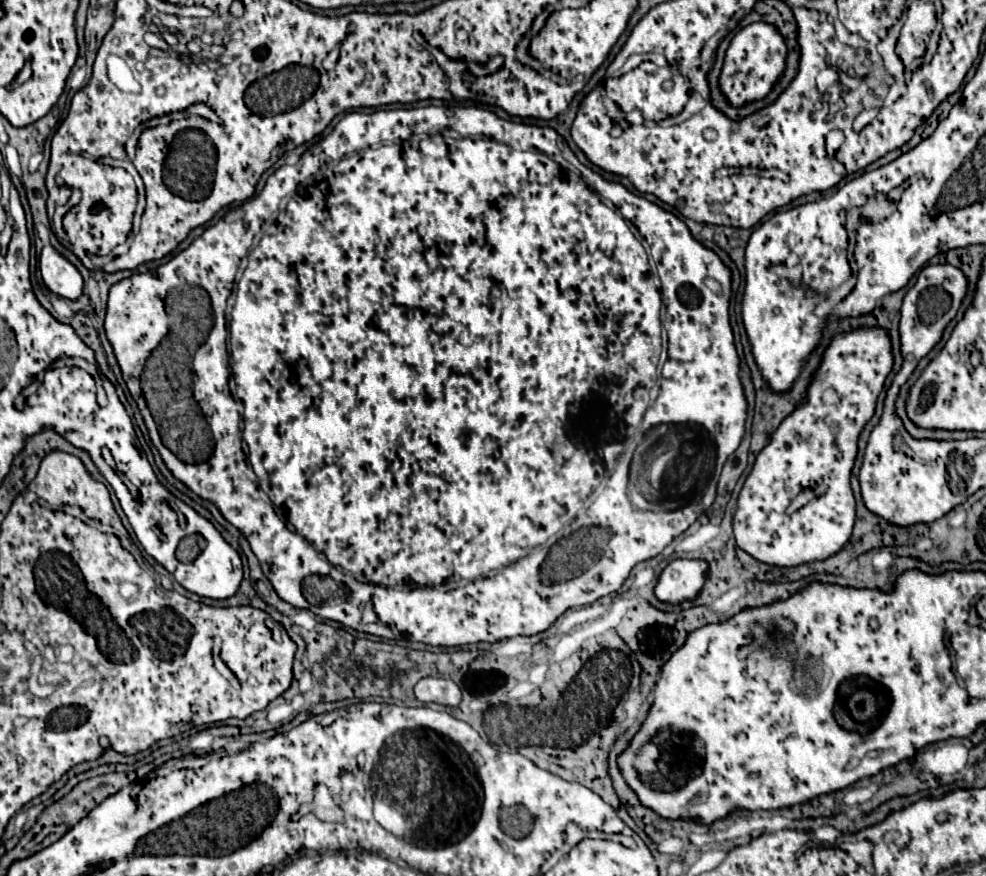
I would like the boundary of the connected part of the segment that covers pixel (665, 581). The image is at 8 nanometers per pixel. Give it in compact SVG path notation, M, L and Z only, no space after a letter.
M676 559L660 575L656 585L656 597L668 603L680 603L684 599L694 599L706 579L706 561L696 559Z

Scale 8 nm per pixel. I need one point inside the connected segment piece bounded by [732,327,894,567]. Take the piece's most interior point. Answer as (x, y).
(815, 444)

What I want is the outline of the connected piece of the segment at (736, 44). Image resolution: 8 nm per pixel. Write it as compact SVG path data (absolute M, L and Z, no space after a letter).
M756 21L750 23L748 27L742 27L726 49L722 73L718 77L718 85L726 101L736 109L746 103L762 101L772 91L774 83L778 83L778 79L784 75L786 55L788 55L788 47L784 43L784 37L774 25Z

